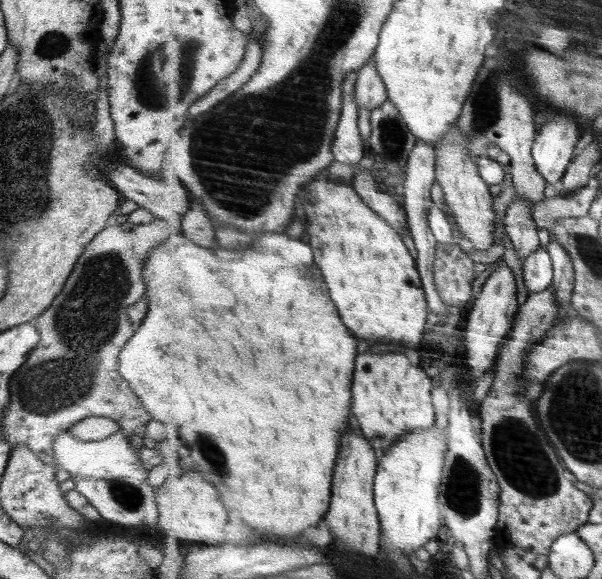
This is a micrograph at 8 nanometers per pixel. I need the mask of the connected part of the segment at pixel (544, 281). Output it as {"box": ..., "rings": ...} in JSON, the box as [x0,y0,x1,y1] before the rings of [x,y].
{"box":[524,247,556,293],"rings":[[[541,247],[531,255],[524,265],[524,282],[529,293],[548,291],[554,284],[556,273],[554,260],[548,249]]]}

